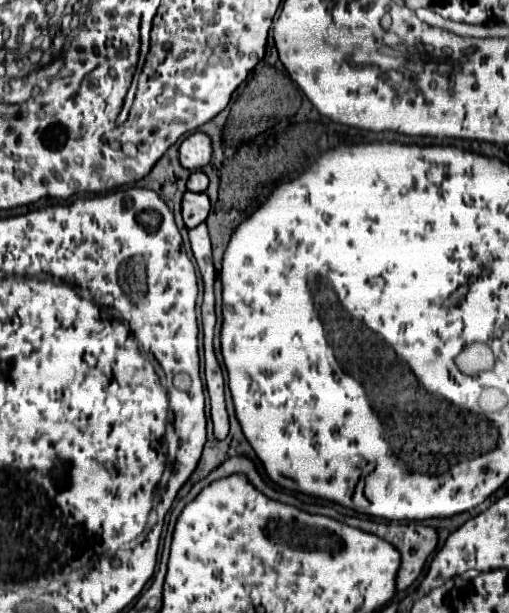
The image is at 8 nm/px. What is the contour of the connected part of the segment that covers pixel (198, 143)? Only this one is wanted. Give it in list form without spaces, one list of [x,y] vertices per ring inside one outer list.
[[[196,131],[188,135],[180,145],[180,163],[190,171],[198,171],[212,159],[212,141],[206,133]]]

